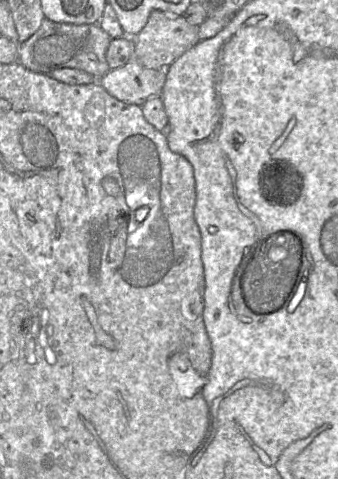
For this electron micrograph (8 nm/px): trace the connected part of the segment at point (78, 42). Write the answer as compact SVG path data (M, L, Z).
M44 18L40 28L28 40L18 43L18 62L33 72L43 74L59 68L75 68L93 75L99 81L110 70L106 51L111 39L99 24L75 25Z

